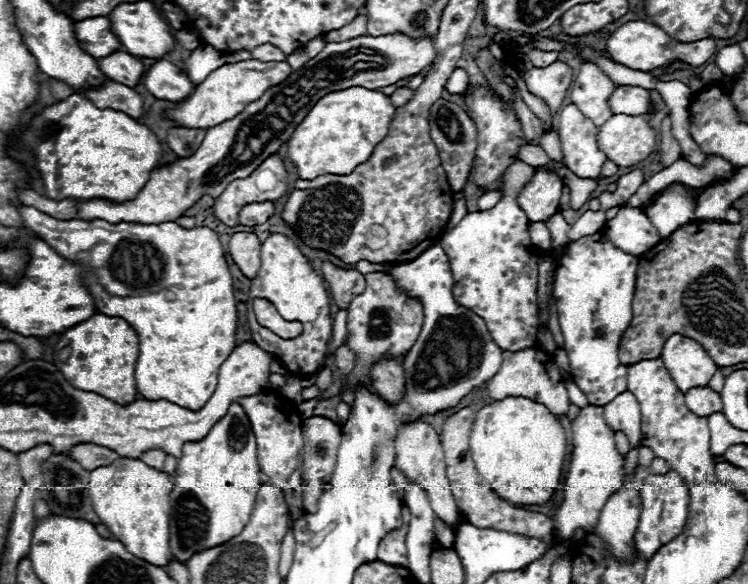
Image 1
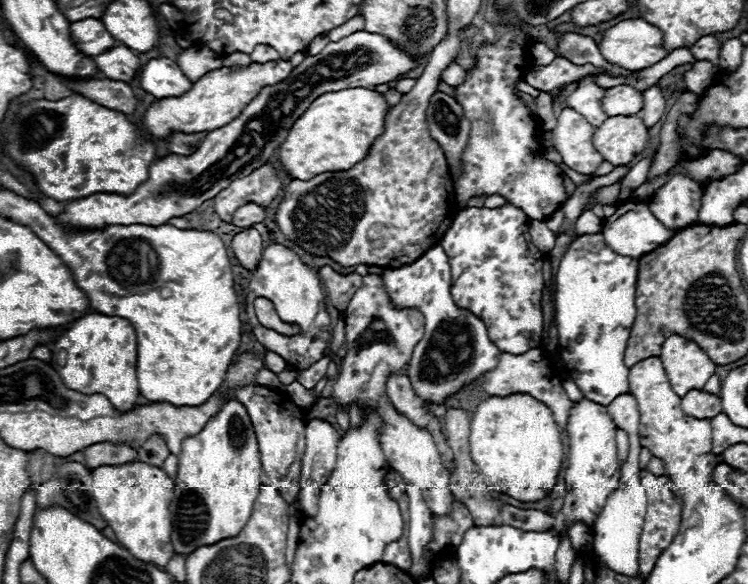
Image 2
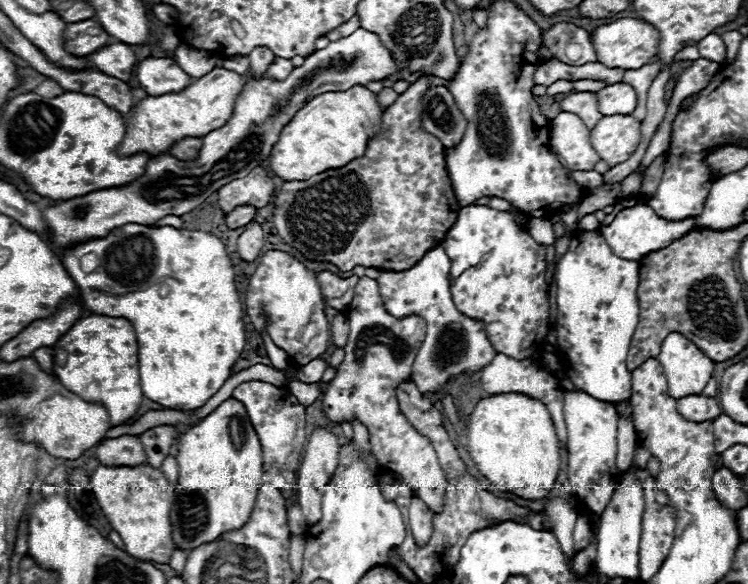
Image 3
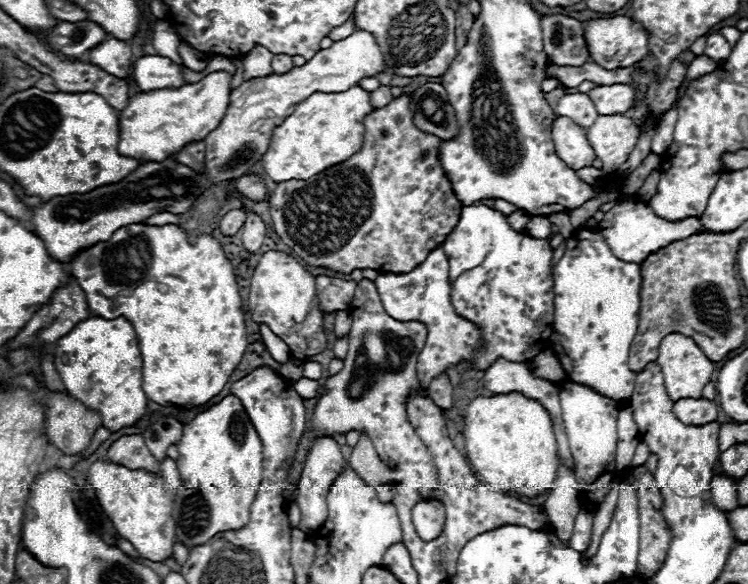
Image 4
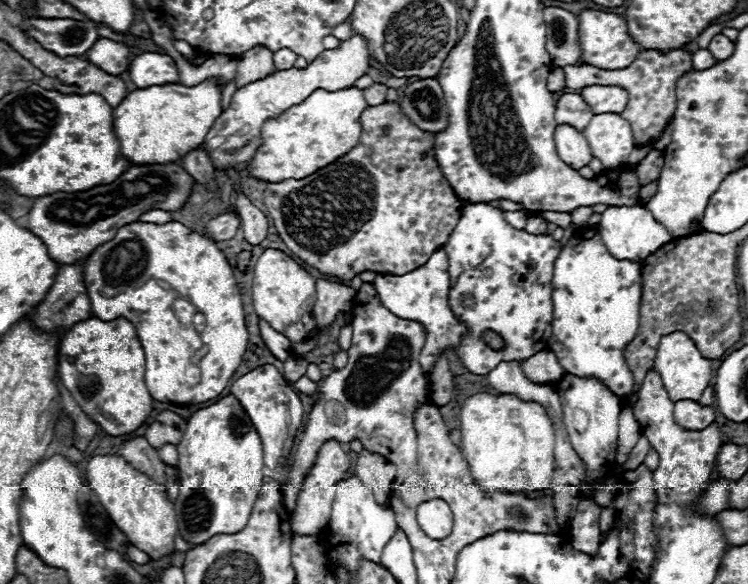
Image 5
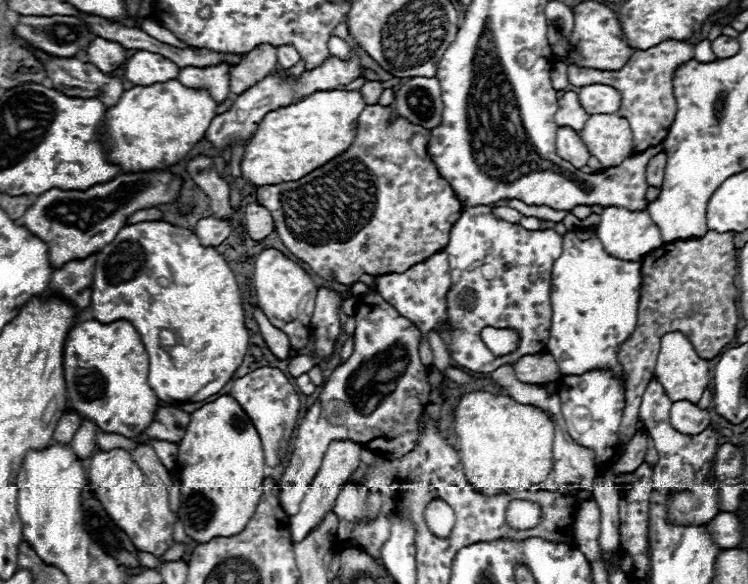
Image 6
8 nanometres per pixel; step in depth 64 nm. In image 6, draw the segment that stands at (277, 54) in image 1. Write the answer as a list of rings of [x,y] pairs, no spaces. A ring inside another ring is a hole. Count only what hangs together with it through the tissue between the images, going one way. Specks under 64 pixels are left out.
[[[262,44],[250,50],[240,64],[230,68],[230,92],[242,94],[246,88],[254,86],[264,76],[276,70],[276,48],[270,44]]]

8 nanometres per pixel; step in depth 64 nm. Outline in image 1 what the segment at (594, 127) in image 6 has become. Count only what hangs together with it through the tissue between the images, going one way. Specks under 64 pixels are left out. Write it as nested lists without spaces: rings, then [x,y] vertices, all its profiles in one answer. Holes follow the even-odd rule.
[[[614,114],[600,126],[598,146],[618,166],[636,166],[656,146],[656,134],[644,116]]]

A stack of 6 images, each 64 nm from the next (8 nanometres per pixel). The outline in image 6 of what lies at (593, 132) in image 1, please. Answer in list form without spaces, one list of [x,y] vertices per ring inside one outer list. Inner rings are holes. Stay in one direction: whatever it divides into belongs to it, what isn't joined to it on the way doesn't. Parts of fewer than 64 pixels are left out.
[[[560,126],[556,132],[556,154],[570,162],[574,168],[582,168],[588,164],[590,152],[582,142],[580,134],[568,126]]]

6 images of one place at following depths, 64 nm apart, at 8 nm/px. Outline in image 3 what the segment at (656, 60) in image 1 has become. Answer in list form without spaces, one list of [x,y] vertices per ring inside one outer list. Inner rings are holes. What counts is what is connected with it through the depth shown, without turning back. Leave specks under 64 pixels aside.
[[[620,18],[612,24],[604,24],[592,34],[592,44],[598,54],[598,62],[606,64],[608,68],[622,70],[638,70],[640,66],[654,62],[658,56],[658,42],[660,42],[658,30],[652,24],[634,18]],[[708,34],[696,46],[698,46],[700,58],[708,58],[712,62],[722,62],[726,58],[726,46],[718,34]]]

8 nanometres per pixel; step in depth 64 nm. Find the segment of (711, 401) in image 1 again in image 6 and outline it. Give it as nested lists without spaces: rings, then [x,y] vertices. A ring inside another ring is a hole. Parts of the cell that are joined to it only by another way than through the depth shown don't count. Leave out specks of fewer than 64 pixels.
[[[680,400],[670,408],[670,424],[682,434],[698,434],[708,428],[710,412],[698,408],[688,400]]]

